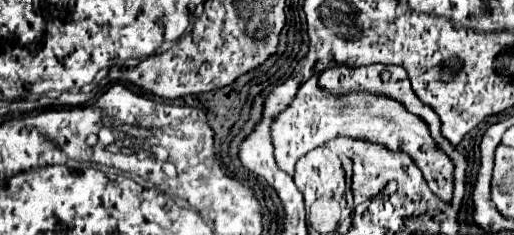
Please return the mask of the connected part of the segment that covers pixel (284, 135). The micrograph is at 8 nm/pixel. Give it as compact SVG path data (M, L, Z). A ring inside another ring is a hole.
M313 75L313 79L307 79L299 87L291 105L283 109L271 123L271 139L273 139L275 161L279 169L293 175L295 163L301 155L309 153L311 149L335 137L353 137L353 139L363 139L369 143L383 145L389 151L407 153L415 161L415 165L421 169L429 189L445 203L451 203L453 183L455 183L453 161L445 151L439 149L439 145L429 133L427 123L421 117L407 111L403 103L399 103L389 95L375 95L369 91L331 95L325 89L321 89L317 81L319 81L319 75Z

